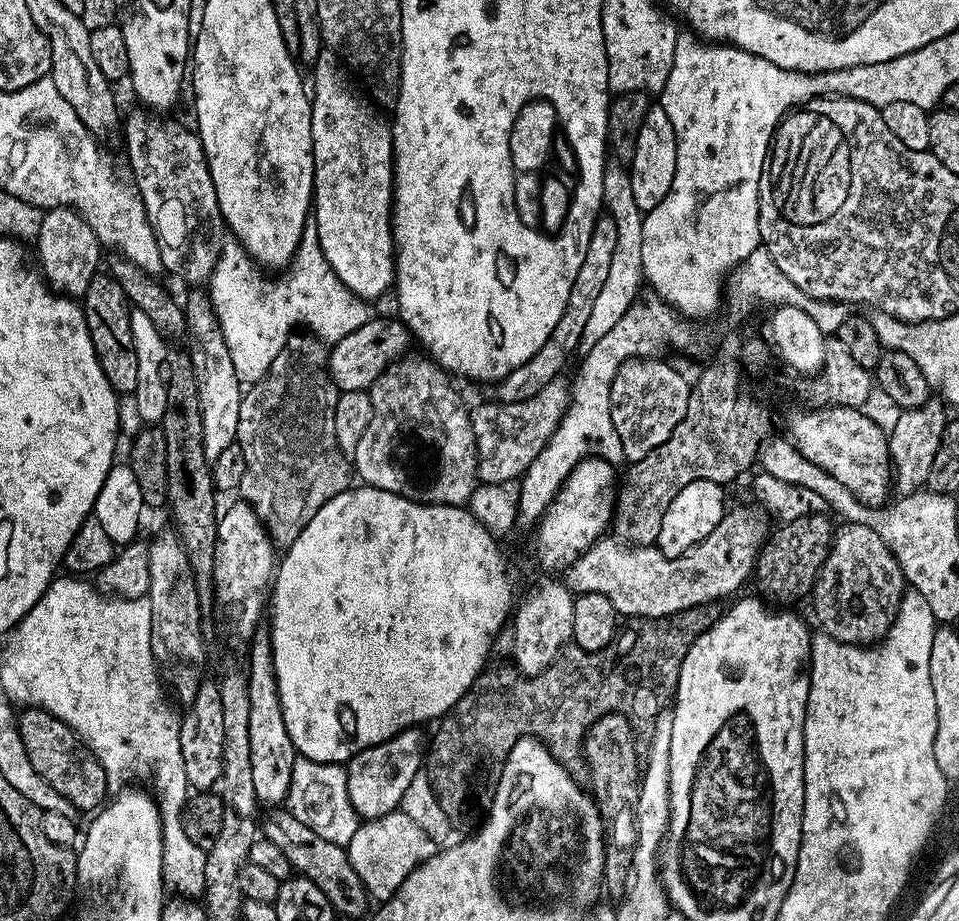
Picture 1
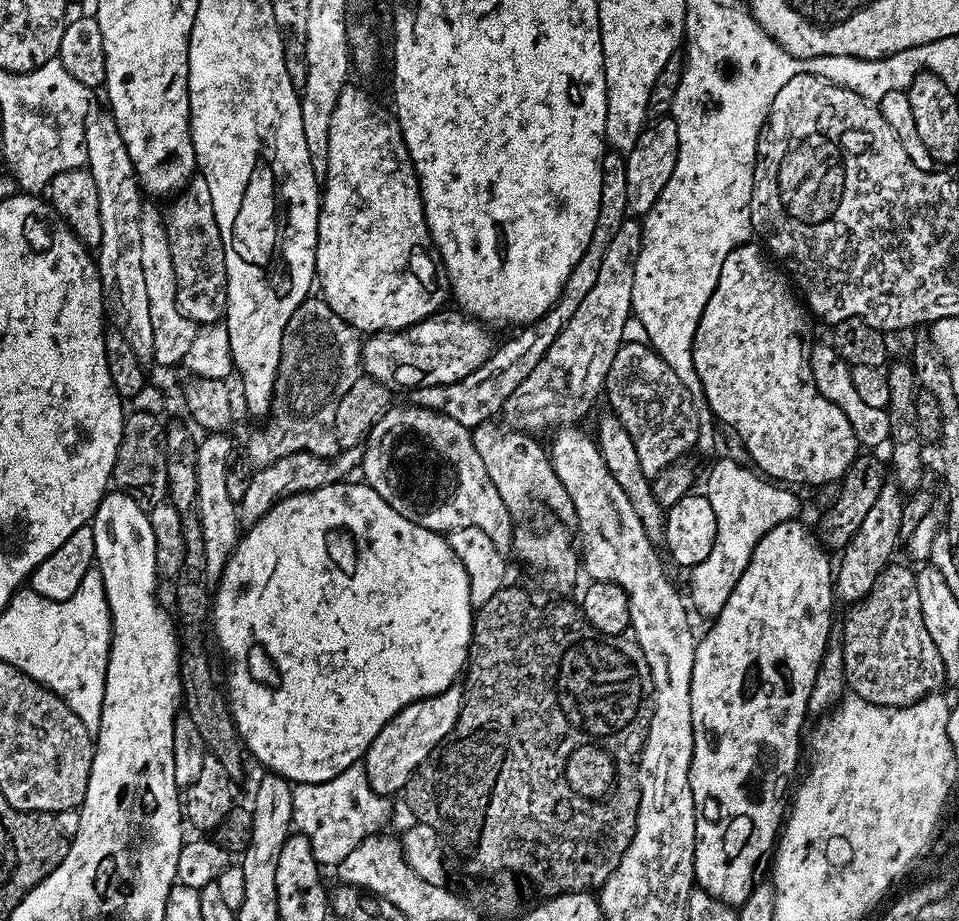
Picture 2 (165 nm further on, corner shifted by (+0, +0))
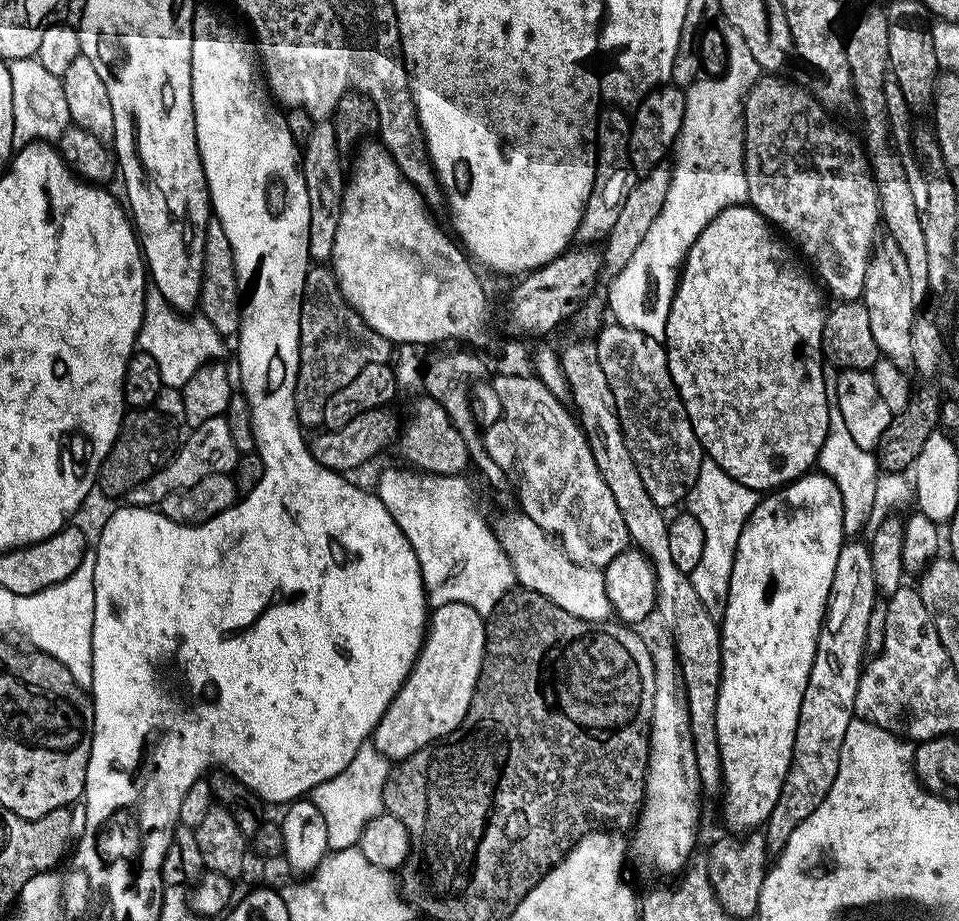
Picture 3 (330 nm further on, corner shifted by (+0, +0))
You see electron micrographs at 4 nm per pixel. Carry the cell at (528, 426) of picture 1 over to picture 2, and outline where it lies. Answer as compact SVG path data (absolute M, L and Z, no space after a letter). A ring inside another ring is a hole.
M625 218L618 234L610 238L606 246L606 254L602 254L602 266L598 270L598 282L594 282L594 287L590 289L590 294L582 298L578 310L566 322L566 326L561 330L548 350L546 357L546 366L535 368L514 390L514 394L506 402L502 413L503 419L508 419L507 427L518 432L527 432L529 434L540 434L547 428L559 430L565 426L579 425L580 419L592 408L592 403L596 399L601 399L602 393L606 388L606 381L610 374L610 362L614 362L614 354L618 354L620 345L625 343L624 327L628 324L628 316L633 315L632 310L632 287L634 286L634 266L636 265L636 256L640 253L640 243L644 233L641 221L636 218Z

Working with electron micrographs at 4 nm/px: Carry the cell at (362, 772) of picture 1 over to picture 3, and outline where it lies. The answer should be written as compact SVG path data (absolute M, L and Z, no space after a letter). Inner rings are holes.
M462 602L438 604L431 609L428 627L424 634L424 645L420 648L418 658L406 678L406 682L398 690L398 694L390 702L386 714L372 731L370 743L376 747L389 762L405 760L410 754L422 750L435 740L453 732L466 718L470 710L470 702L474 698L476 683L480 677L480 667L484 661L484 625L485 617L478 614L470 606Z

